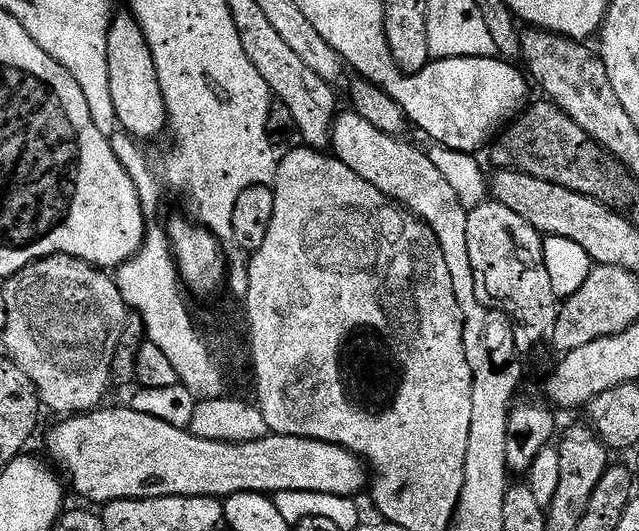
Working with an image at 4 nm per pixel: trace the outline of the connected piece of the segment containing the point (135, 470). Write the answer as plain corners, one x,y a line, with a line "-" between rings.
129,405
109,406
62,418
60,420
62,423
49,431
49,453
54,459
52,462
65,470
64,478
72,490
74,487
83,498
90,499
98,505
113,503
116,499
162,499
176,495
184,499
228,497
244,491
258,493
302,491
357,497
357,494
367,487
367,473
365,479
363,471
365,467
361,456
339,445
272,433
250,443
207,441
195,437
192,431
184,427
176,427
158,417
139,413

